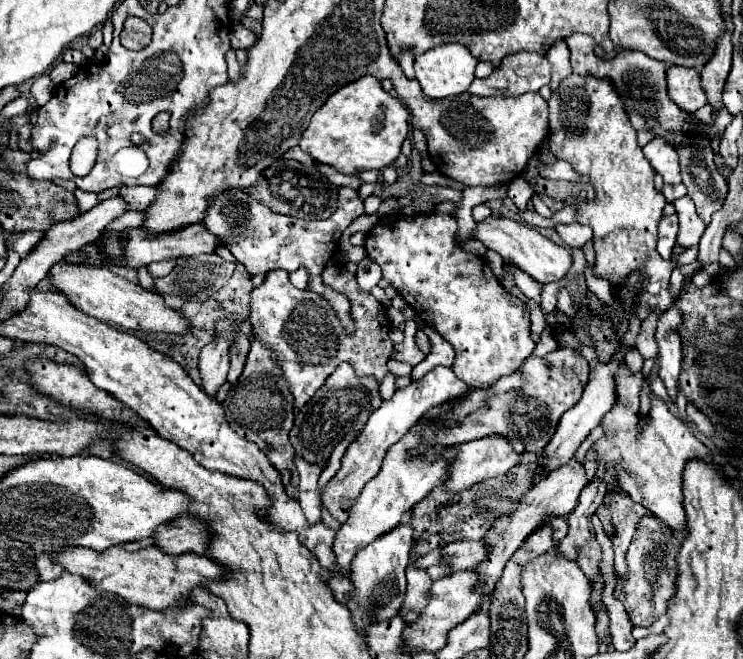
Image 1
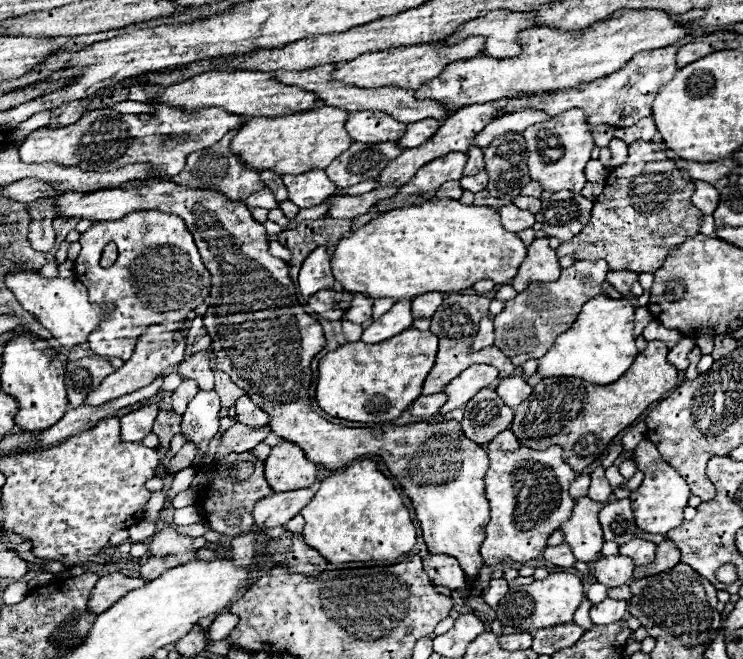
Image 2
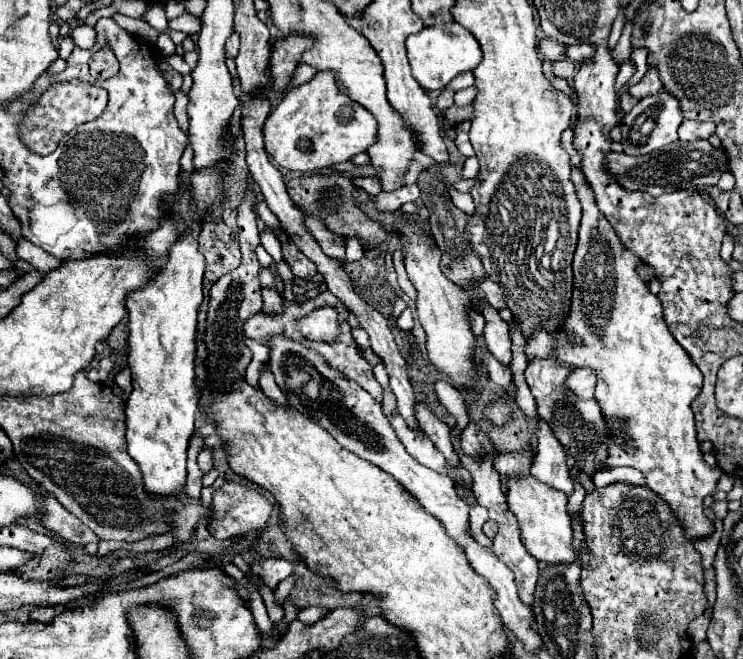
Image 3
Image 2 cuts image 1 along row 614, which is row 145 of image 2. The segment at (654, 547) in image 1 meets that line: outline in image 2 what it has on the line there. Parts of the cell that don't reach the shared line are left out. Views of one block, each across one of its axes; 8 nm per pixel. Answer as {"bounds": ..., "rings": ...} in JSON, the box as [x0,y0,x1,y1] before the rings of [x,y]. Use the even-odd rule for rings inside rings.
{"bounds":[558,142,700,272],"rings":[[[634,142],[628,146],[628,162],[612,170],[606,178],[604,192],[596,198],[592,218],[584,226],[584,230],[568,242],[558,246],[558,256],[574,254],[576,260],[606,260],[610,270],[632,270],[632,272],[656,272],[668,252],[676,250],[684,240],[698,234],[700,210],[692,206],[690,196],[694,192],[694,182],[688,182],[678,174],[674,160],[668,160],[662,144],[656,142]]]}

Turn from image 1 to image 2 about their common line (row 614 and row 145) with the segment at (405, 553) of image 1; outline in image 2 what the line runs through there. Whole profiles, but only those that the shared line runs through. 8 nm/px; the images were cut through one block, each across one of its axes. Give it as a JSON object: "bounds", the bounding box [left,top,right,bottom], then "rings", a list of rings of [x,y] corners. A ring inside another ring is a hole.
{"bounds":[328,144,402,188],"rings":[[[352,144],[342,152],[328,168],[328,178],[338,188],[348,188],[364,180],[376,178],[388,160],[394,160],[402,152],[394,144]]]}

